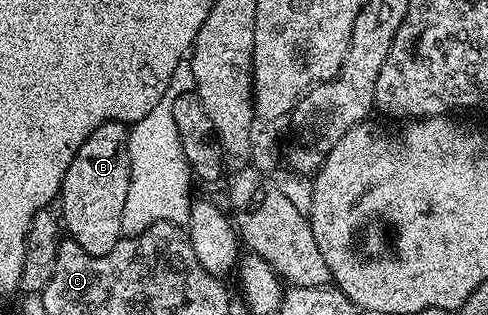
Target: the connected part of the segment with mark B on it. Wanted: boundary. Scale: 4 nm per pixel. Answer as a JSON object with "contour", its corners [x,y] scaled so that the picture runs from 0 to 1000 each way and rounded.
{"contour":[[[211,390],[176,435],[176,448],[160,473],[152,511],[143,511],[143,537],[135,537],[135,562],[123,590],[119,622],[121,679],[127,686],[127,721],[137,756],[152,762],[176,803],[215,810],[242,778],[254,746],[250,727],[250,660],[258,654],[258,613],[266,600],[266,511],[262,508],[264,406],[252,390]]]}

